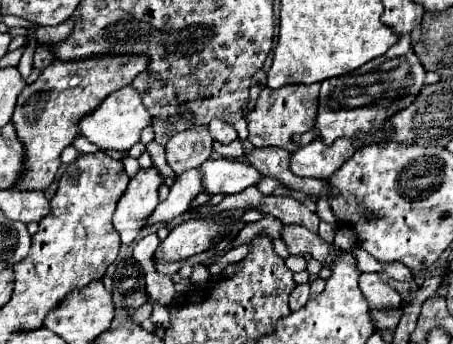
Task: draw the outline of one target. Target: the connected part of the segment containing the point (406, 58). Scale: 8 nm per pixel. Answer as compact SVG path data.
M406 35L404 39L400 39L396 45L392 45L382 57L376 57L368 63L364 63L362 67L358 67L356 71L348 73L348 75L338 75L332 79L324 79L322 89L320 89L320 99L318 99L318 115L316 115L316 137L330 145L334 139L338 137L348 137L354 135L356 131L370 131L372 127L382 127L382 123L394 115L394 111L402 111L404 107L408 107L408 103L412 103L412 99L420 93L422 85L424 85L424 67L418 61L416 53L410 47L410 37Z

